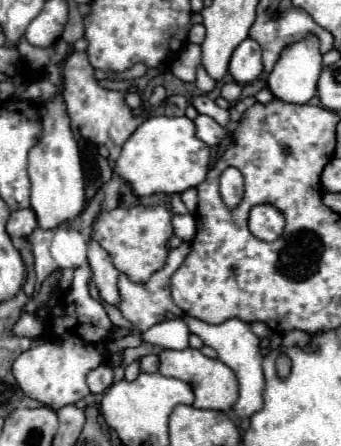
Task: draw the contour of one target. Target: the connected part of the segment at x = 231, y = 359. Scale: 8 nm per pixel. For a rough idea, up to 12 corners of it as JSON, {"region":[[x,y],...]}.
{"region":[[183,317],[239,381],[233,415],[263,407],[259,337],[241,319]]}

